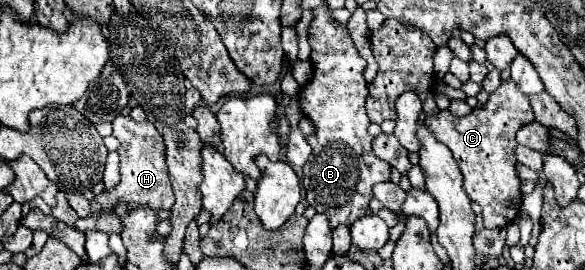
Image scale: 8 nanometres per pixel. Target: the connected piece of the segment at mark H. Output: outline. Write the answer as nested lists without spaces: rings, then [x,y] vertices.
[[[117,115],[113,121],[113,135],[121,141],[119,147],[119,159],[121,159],[121,181],[119,185],[103,195],[97,195],[91,203],[91,215],[95,215],[99,209],[109,209],[119,201],[125,201],[129,209],[137,205],[151,205],[153,209],[171,209],[175,201],[175,193],[169,181],[169,169],[165,161],[165,143],[159,131],[151,121],[133,121],[129,115]]]

